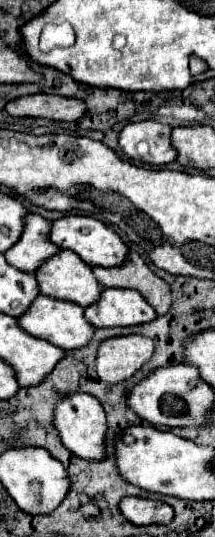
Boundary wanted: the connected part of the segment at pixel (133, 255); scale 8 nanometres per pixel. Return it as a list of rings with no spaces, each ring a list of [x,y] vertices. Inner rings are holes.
[[[133,250],[127,254],[121,266],[113,268],[93,266],[93,274],[97,282],[105,288],[133,288],[141,292],[141,296],[145,296],[149,306],[153,306],[159,316],[165,314],[171,306],[169,286],[159,276],[155,276],[143,262],[143,258]]]

